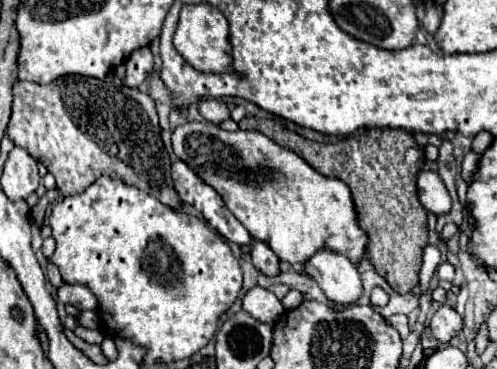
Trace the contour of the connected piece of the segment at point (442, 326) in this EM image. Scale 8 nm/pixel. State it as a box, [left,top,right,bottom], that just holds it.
[429,305,463,343]

